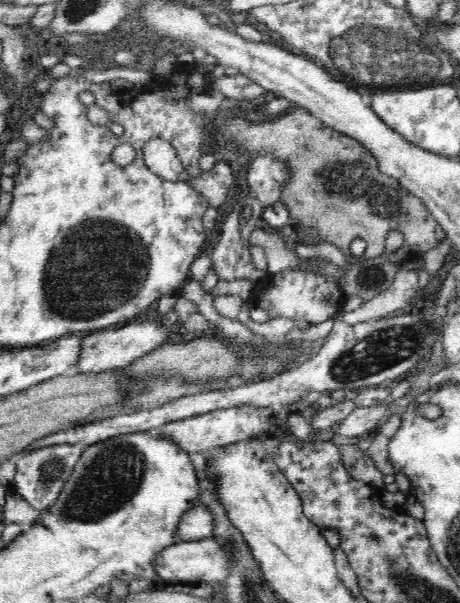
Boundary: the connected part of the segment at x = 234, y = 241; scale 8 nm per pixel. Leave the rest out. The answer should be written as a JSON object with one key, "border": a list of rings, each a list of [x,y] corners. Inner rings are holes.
{"border":[[[247,189],[241,193],[241,199],[233,205],[232,211],[225,219],[221,227],[221,239],[214,247],[212,253],[212,266],[216,271],[219,279],[227,281],[235,281],[240,279],[248,279],[257,282],[262,278],[266,278],[267,274],[258,270],[251,260],[251,251],[249,237],[251,233],[262,224],[262,212],[264,208],[252,193],[247,193]]]}

